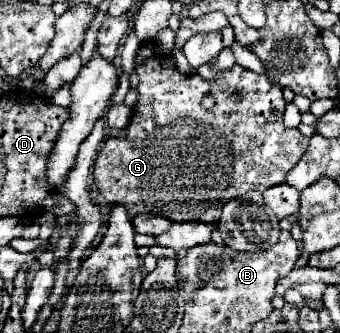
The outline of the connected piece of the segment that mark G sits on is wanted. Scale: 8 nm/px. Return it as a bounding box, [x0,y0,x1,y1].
[93,39,309,223]

